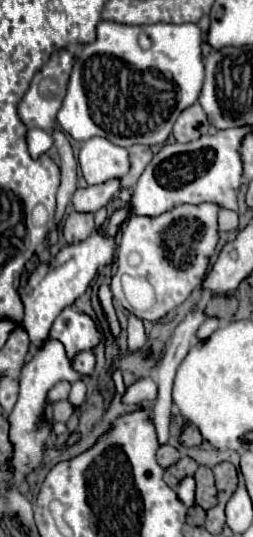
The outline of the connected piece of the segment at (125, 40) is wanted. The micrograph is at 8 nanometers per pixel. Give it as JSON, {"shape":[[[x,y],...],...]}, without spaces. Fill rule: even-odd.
{"shape":[[[99,22],[97,40],[85,44],[75,56],[71,78],[67,84],[67,96],[57,114],[57,122],[71,138],[77,142],[89,140],[93,136],[107,138],[109,142],[131,148],[133,144],[163,144],[171,134],[171,128],[179,114],[191,106],[203,86],[203,62],[201,62],[203,34],[197,24],[151,24],[151,26],[127,26],[117,22]],[[147,32],[153,40],[149,50],[141,50],[137,36]]]}

